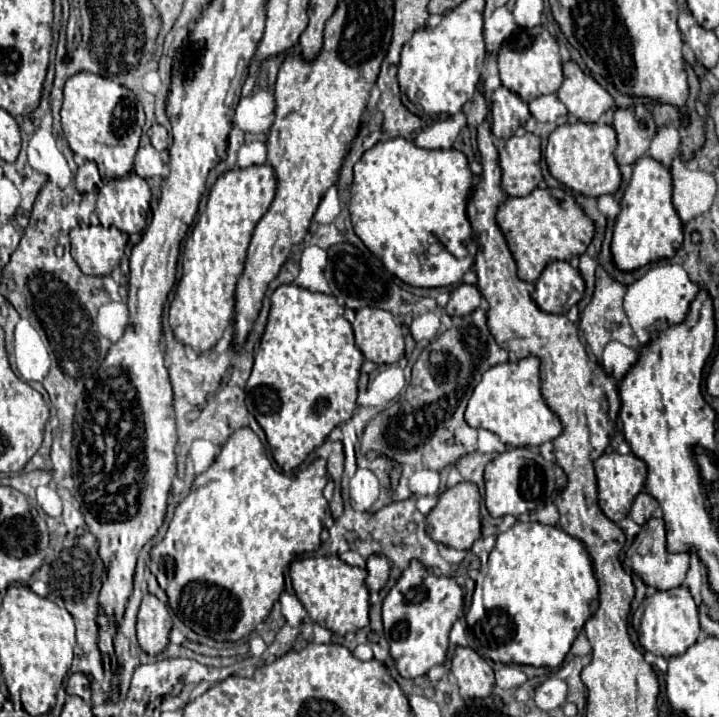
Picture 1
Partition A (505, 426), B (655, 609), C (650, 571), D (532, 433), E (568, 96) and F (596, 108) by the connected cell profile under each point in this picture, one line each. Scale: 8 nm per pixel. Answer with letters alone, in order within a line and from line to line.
A D
B
C
E F

